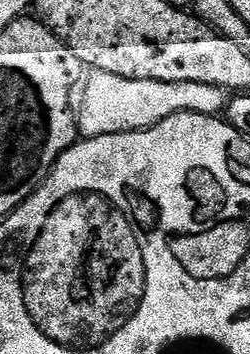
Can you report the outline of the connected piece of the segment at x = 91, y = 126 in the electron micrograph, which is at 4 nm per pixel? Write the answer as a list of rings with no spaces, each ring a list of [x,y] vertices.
[[[103,71],[87,74],[81,91],[82,108],[77,108],[76,122],[79,136],[87,139],[125,131],[142,131],[168,117],[179,115],[181,111],[217,116],[225,112],[228,102],[227,92],[221,87],[195,83],[132,81]]]

